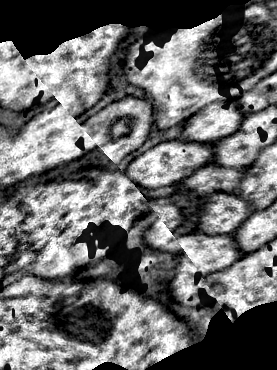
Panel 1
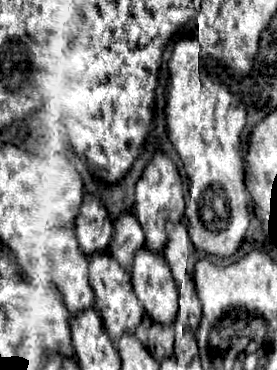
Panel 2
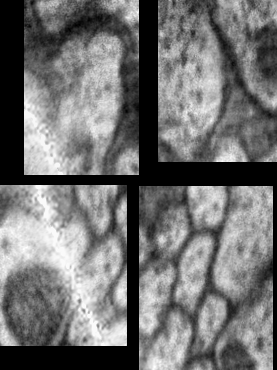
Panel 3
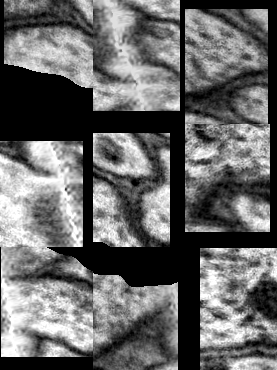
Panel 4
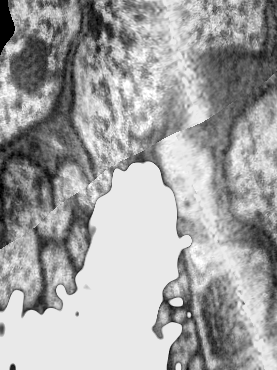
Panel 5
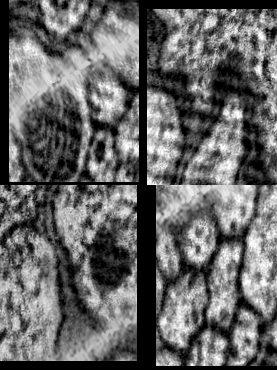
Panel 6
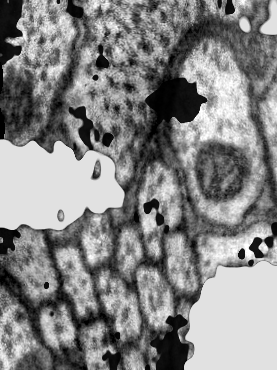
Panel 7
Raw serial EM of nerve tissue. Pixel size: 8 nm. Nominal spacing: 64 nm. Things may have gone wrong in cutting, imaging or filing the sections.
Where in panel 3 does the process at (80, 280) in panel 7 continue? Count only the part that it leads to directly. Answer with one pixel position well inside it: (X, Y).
(194, 263)

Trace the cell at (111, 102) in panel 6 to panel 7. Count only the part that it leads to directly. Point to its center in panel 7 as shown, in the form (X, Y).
(177, 259)

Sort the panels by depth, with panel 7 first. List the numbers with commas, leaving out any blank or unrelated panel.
7, 2, 3, 1, 5, 6, 4

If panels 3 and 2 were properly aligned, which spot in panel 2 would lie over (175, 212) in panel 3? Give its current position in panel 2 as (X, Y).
(90, 213)

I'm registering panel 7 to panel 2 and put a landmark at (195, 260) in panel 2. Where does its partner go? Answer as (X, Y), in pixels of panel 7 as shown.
(196, 229)

